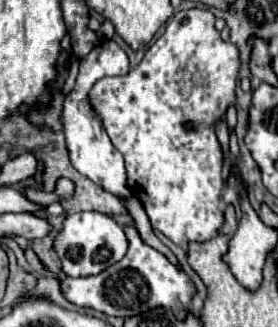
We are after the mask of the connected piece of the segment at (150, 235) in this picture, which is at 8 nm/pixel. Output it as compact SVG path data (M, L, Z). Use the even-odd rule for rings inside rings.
M135 196L123 198L123 204L125 204L125 208L127 208L127 214L133 218L133 222L135 222L135 226L137 226L143 242L147 242L147 244L153 246L155 250L163 252L165 256L169 256L169 260L173 260L173 264L177 264L177 258L173 256L173 252L155 236L155 232L153 232L153 228L151 228L151 222L149 222L145 210L143 210L143 204L141 204Z

